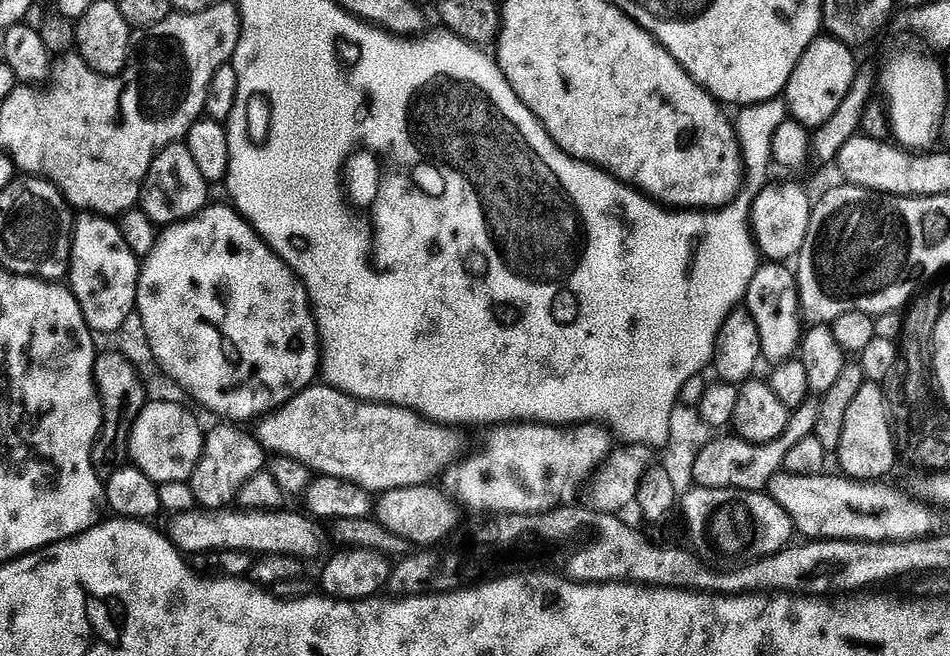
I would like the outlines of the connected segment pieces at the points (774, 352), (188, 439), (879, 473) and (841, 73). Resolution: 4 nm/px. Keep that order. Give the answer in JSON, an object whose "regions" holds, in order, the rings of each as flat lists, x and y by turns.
{"regions":[[[764,262,757,267,746,297,748,313,758,322,758,338,762,342,761,357,775,366,793,359,802,343,802,309,796,274,791,267,780,262]],[[156,400,153,404,151,401,145,403,132,427,128,459,157,486,166,482,191,481,204,449,205,435,195,414,187,412,182,405,171,404,168,400]],[[866,382,854,394,854,402,850,402,850,410,846,410,846,422,842,426,842,442,836,447,835,459,840,459,839,471,849,480,863,480,865,482,880,482,892,472,892,467,898,464,896,443,890,430,890,418,888,417,888,397,881,385]],[[818,38,802,54,786,89,786,103,791,119,809,130,820,128,836,111,844,108,844,100,856,81,857,53,841,40]]]}

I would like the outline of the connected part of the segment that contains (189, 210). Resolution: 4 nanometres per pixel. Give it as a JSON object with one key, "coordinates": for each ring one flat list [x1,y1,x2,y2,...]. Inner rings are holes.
{"coordinates":[[187,143,168,144,156,155,146,174,138,207,158,226,181,224,209,207,208,188,210,181,202,178,202,170,198,170]]}

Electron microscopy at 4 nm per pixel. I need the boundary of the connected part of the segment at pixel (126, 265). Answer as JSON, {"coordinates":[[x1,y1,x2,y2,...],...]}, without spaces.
{"coordinates":[[95,214,81,217,72,230,72,267,66,280,93,333,116,332,136,312,141,261,126,246,115,219]]}

